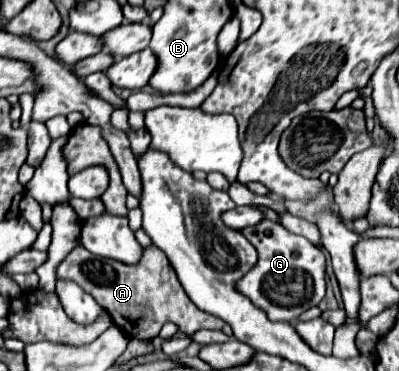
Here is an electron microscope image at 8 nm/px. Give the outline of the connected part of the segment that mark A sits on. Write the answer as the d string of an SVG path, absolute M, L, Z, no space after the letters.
M76 245L76 249L72 249L68 257L60 263L58 277L76 281L86 293L90 293L98 301L100 307L104 307L112 315L114 323L132 337L154 339L160 333L162 325L168 321L176 323L184 335L194 335L200 329L222 329L224 327L224 321L198 309L190 301L170 261L156 245L144 247L142 259L138 261L138 265L126 265L120 261L112 261L112 259L98 259L90 251L86 251L82 245Z

